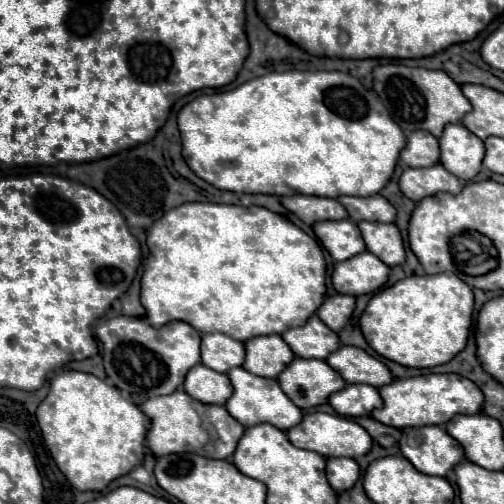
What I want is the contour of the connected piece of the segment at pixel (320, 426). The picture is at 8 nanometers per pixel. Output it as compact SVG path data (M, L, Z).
M326 412L306 414L302 418L302 422L298 426L290 428L286 434L288 434L290 442L296 448L312 450L312 452L318 452L318 454L322 454L326 458L328 456L348 456L348 458L354 458L354 456L366 454L372 448L372 438L370 438L370 434L360 424L356 424L354 420L348 420L344 416L332 416L332 414L326 414Z

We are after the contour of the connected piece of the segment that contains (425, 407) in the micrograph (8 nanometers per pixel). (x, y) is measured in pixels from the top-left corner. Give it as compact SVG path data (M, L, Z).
M428 374L428 376L414 376L404 380L392 380L390 384L382 386L380 396L384 406L372 410L370 416L386 426L394 428L408 428L408 426L428 426L428 424L446 424L456 414L476 414L482 410L484 396L480 388L458 374Z

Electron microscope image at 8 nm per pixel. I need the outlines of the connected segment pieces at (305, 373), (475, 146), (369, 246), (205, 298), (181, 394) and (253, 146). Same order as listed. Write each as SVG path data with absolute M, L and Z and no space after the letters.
M294 358L278 376L280 388L298 408L312 408L328 402L332 392L344 388L344 380L338 372L328 368L324 360Z
M448 124L440 136L440 164L460 180L472 180L482 166L484 142L462 124Z
M358 222L366 250L378 256L388 266L398 266L404 262L404 242L396 224L378 222Z
M180 204L152 224L146 244L150 254L140 280L140 302L154 328L182 320L200 332L220 332L244 342L262 334L282 334L296 324L304 324L326 294L326 262L318 242L288 218L260 206Z
M184 390L148 398L140 408L154 422L154 426L150 426L146 434L146 444L154 452L154 456L194 452L206 458L228 458L234 454L236 444L244 434L244 426L236 422L224 406L202 404L188 396Z
M288 70L288 72L270 72L264 76L258 76L254 80L244 82L242 86L234 90L224 90L224 92L214 92L214 94L202 94L188 102L180 112L178 112L178 128L182 134L182 156L188 164L188 168L208 184L228 190L228 192L246 192L246 194L274 194L274 196L290 196L290 194L312 194L312 196L328 196L328 198L338 198L338 196L372 196L378 194L390 180L400 150L406 144L406 138L402 136L400 126L384 112L384 104L380 104L380 98L376 96L374 90L368 90L360 84L358 78L344 74L344 72L302 72L302 70Z

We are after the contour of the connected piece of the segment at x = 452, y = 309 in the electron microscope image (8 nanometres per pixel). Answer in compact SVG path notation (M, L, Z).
M452 272L408 276L382 288L370 298L360 316L360 330L376 354L408 368L434 368L450 362L460 350L464 350L472 324L472 310L472 288L468 288L458 276L452 276Z

